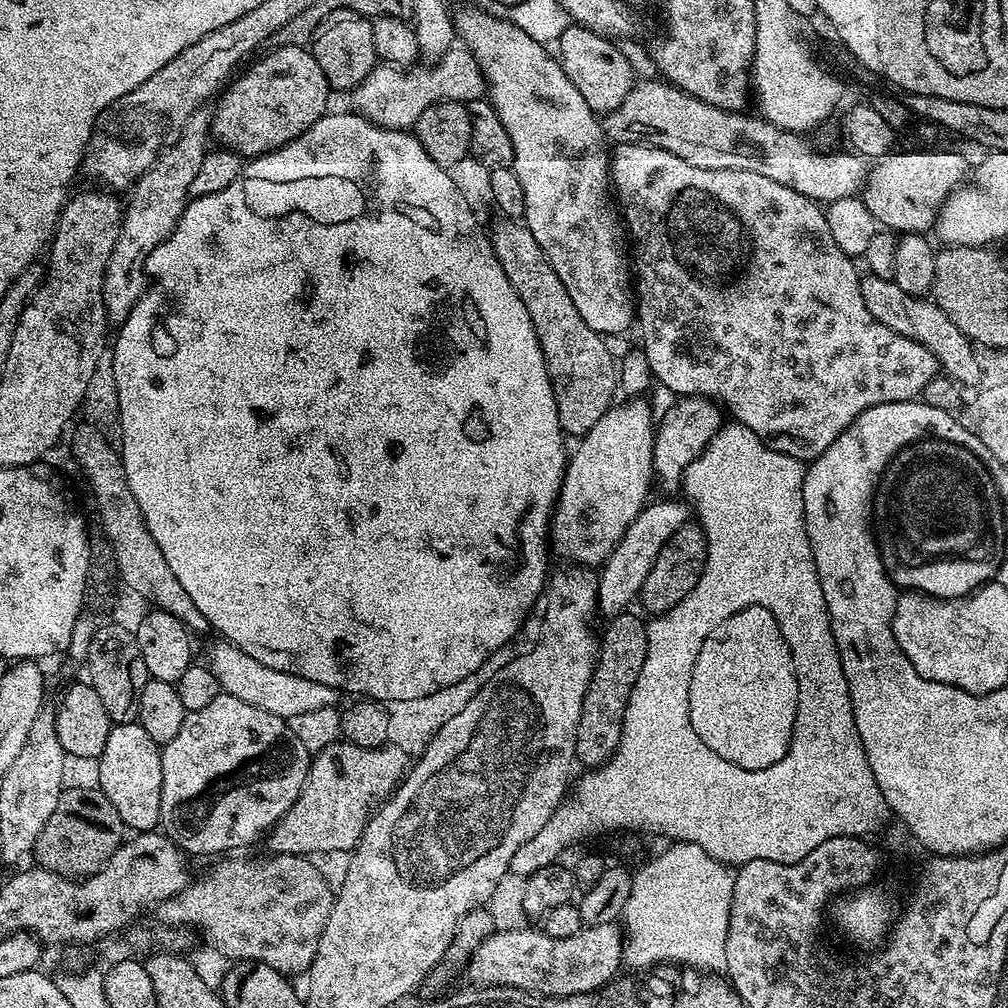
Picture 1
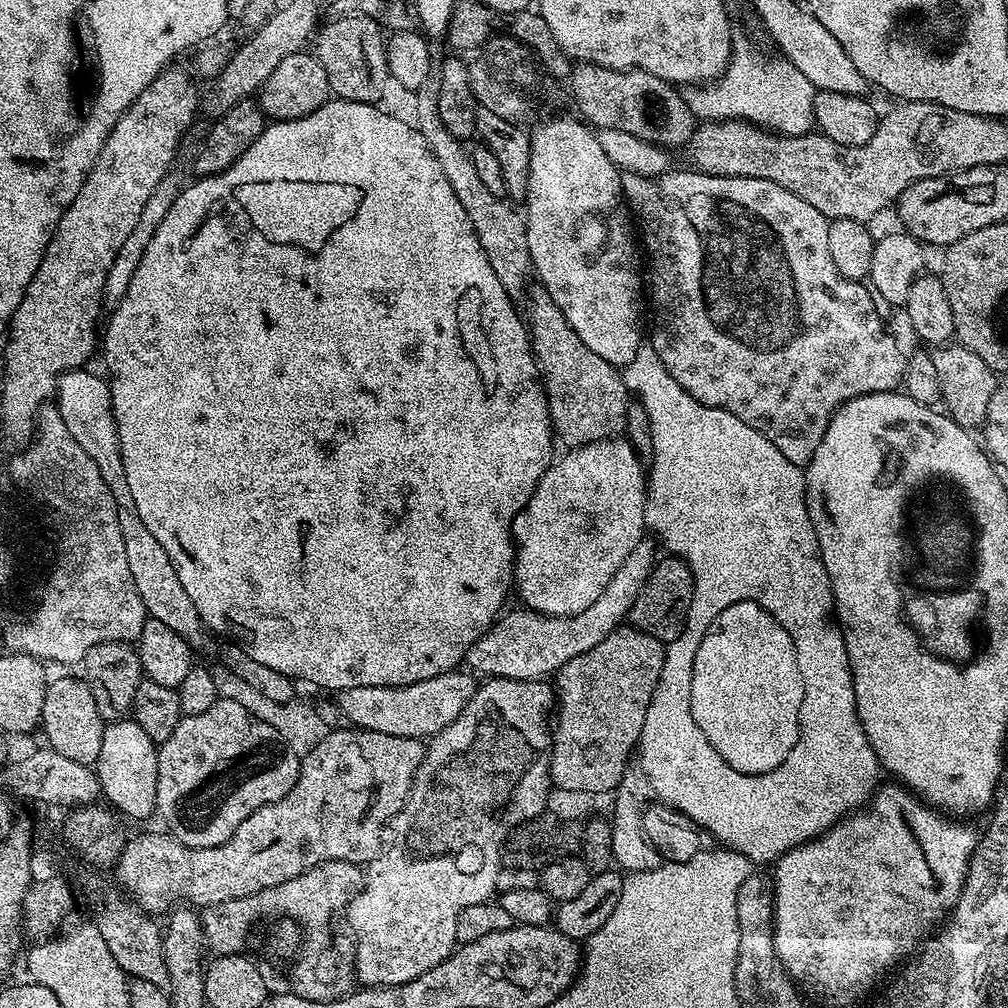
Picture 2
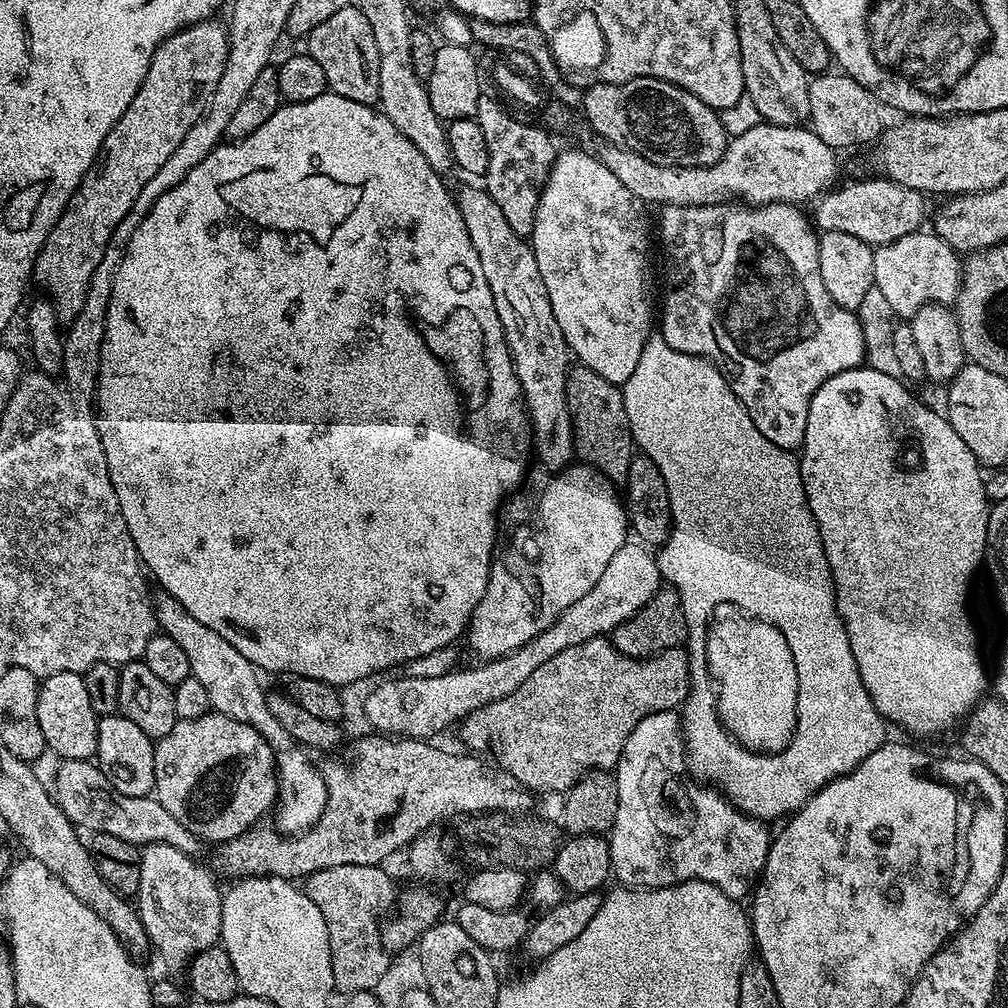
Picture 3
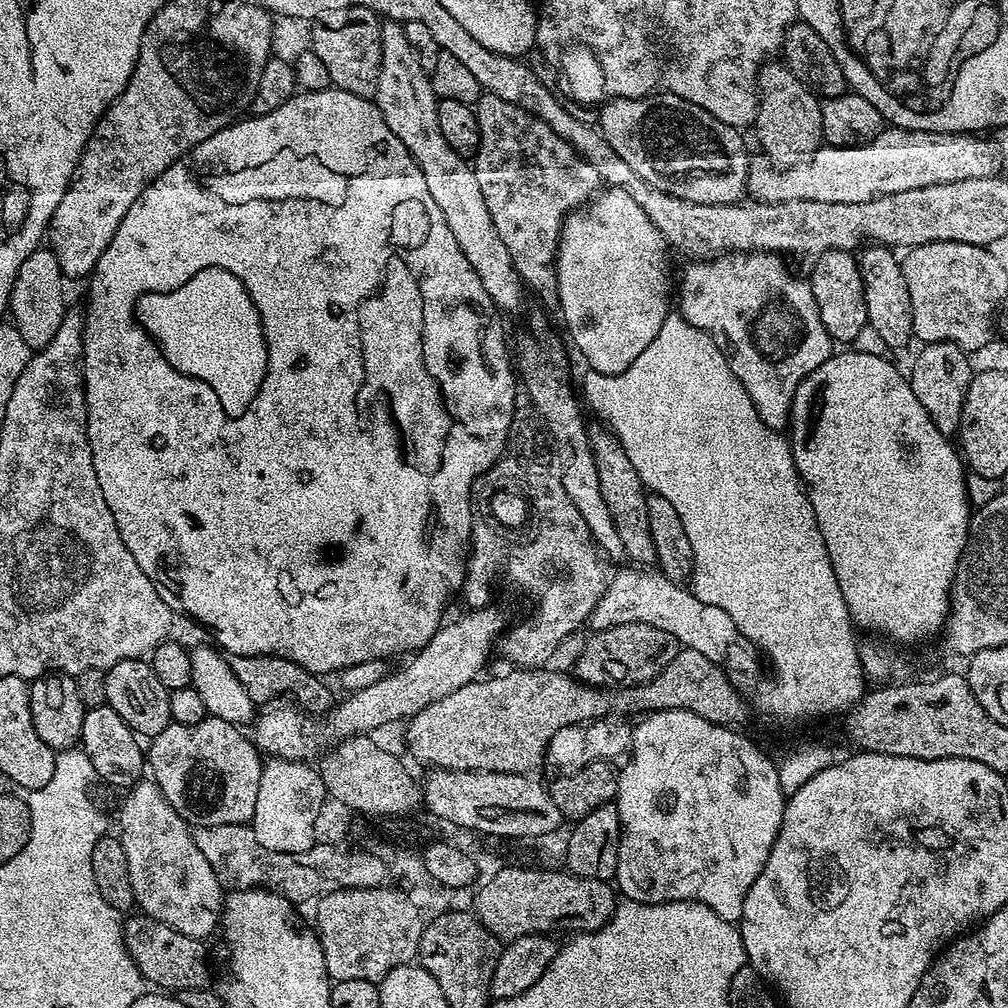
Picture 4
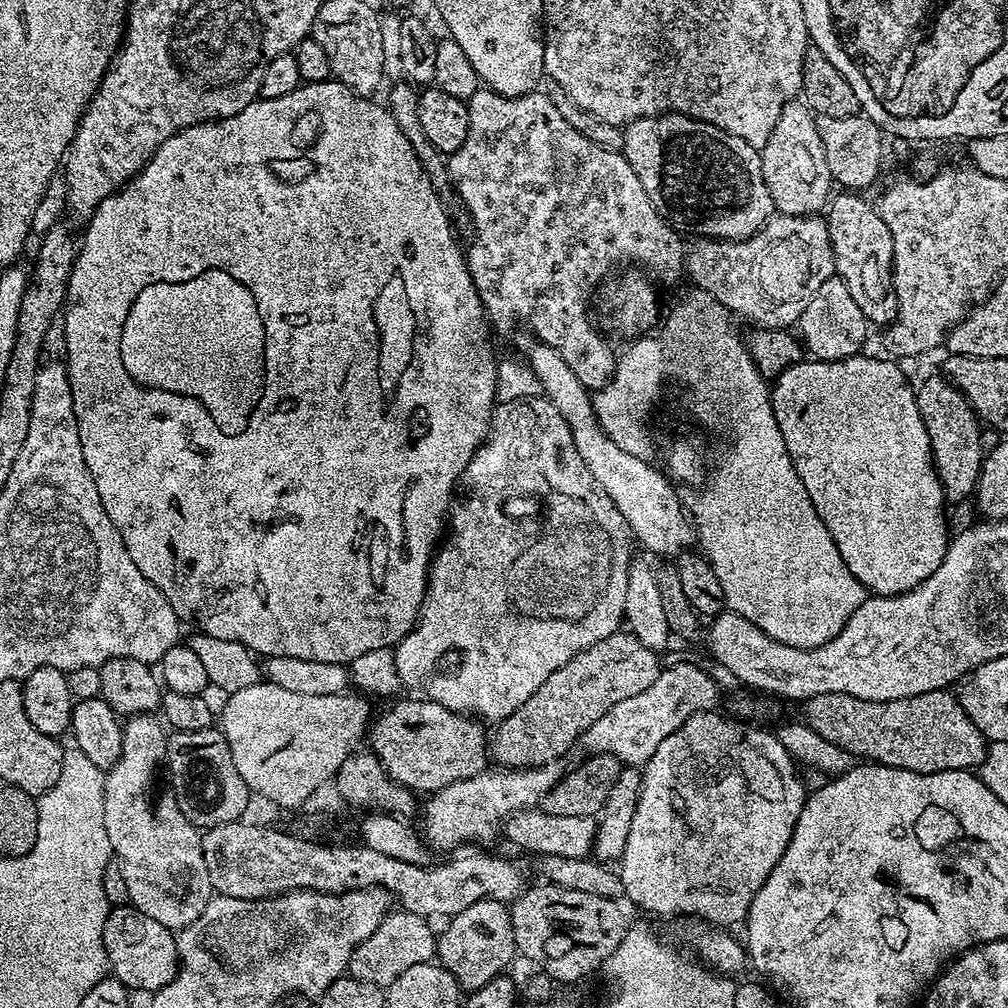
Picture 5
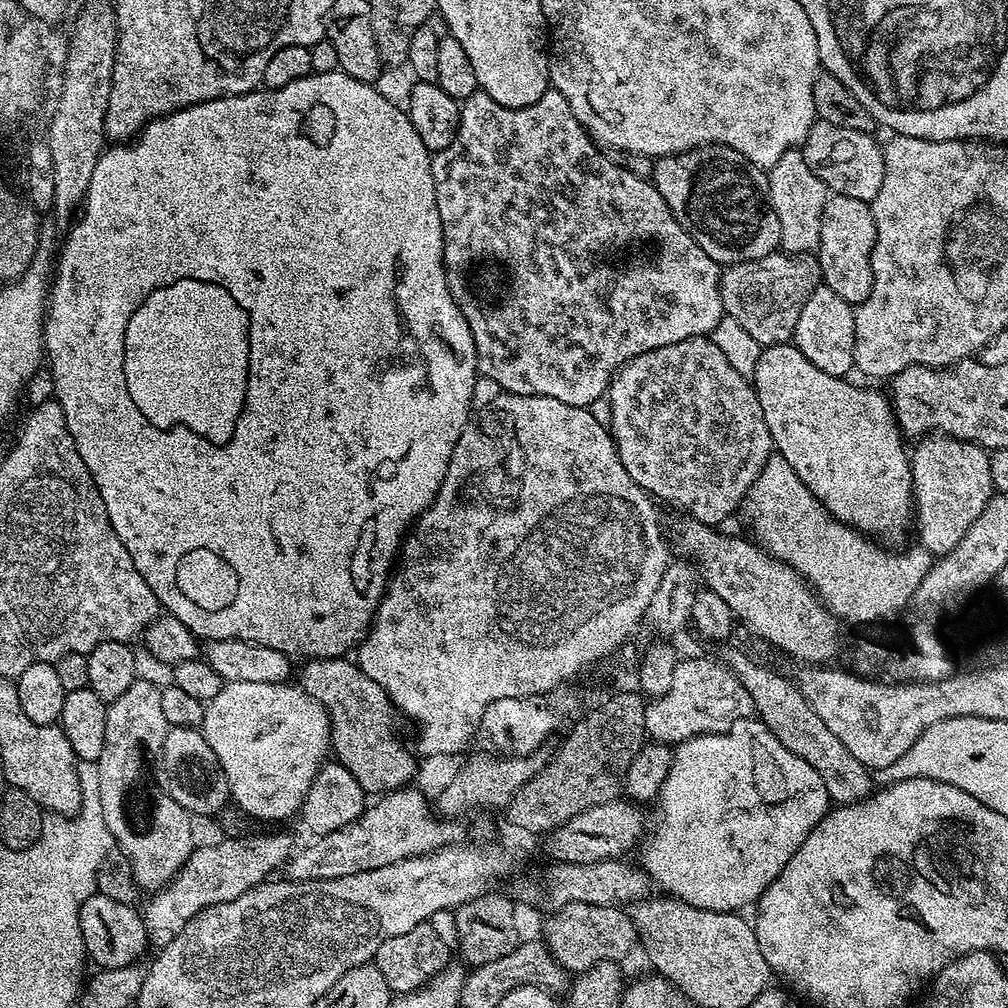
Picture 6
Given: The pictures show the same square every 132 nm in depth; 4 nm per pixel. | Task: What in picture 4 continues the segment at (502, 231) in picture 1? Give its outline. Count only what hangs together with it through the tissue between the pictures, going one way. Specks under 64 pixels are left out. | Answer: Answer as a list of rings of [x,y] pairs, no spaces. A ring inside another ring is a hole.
[[[593,427],[589,431],[588,441],[598,470],[598,482],[602,486],[602,498],[606,498],[606,506],[610,509],[611,517],[614,518],[614,526],[618,526],[625,557],[636,566],[655,565],[654,538],[650,535],[650,522],[646,515],[649,493],[640,480],[638,470],[634,470],[630,458],[626,458],[626,450],[620,445],[618,437],[607,427],[599,427]]]

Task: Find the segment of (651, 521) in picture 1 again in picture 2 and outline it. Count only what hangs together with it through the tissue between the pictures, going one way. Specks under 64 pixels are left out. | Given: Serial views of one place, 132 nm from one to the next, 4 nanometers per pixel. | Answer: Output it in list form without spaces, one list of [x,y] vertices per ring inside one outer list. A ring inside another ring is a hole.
[[[651,539],[640,540],[638,546],[631,550],[629,557],[618,568],[601,597],[589,609],[582,610],[581,614],[544,616],[540,612],[525,608],[507,611],[488,628],[482,638],[474,642],[465,656],[467,667],[471,671],[482,673],[486,678],[539,680],[558,672],[570,658],[576,658],[579,654],[592,650],[627,619],[646,578],[655,567],[656,553],[654,554],[653,545],[655,546],[655,543]]]

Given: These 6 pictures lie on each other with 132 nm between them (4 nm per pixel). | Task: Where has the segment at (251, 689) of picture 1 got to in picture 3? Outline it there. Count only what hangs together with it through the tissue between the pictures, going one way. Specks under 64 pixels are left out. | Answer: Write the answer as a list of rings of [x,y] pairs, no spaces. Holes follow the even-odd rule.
[[[639,542],[623,544],[618,554],[610,558],[606,565],[606,574],[598,578],[598,583],[590,589],[590,594],[586,594],[574,606],[570,606],[570,610],[566,610],[560,615],[560,619],[555,620],[546,630],[542,630],[542,634],[538,634],[526,646],[505,656],[499,656],[496,660],[477,663],[477,668],[468,668],[465,672],[453,670],[438,678],[412,678],[401,675],[398,680],[381,679],[377,689],[366,700],[369,726],[377,733],[387,734],[392,738],[436,738],[432,736],[446,731],[451,724],[452,727],[459,725],[460,721],[465,720],[474,710],[490,702],[498,702],[506,698],[506,694],[514,694],[514,690],[518,690],[518,686],[522,686],[522,682],[526,682],[526,678],[530,678],[530,674],[534,674],[534,670],[538,670],[542,662],[550,662],[554,654],[562,654],[562,650],[578,646],[595,636],[608,636],[615,628],[622,626],[622,622],[638,614],[638,610],[642,610],[646,602],[650,602],[650,598],[654,598],[654,594],[661,587],[662,577],[660,568],[656,565],[655,555]]]

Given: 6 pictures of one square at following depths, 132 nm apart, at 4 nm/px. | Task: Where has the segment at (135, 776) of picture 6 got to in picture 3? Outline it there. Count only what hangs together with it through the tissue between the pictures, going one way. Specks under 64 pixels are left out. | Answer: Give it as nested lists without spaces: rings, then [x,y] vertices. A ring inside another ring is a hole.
[[[145,844],[140,854],[142,878],[140,889],[136,891],[134,897],[138,905],[140,925],[144,928],[149,945],[153,949],[156,947],[160,951],[161,958],[172,968],[183,969],[199,952],[207,948],[215,948],[220,944],[222,902],[224,901],[222,888],[216,885],[217,877],[207,867],[204,869],[196,860],[199,859],[195,855],[165,844]]]

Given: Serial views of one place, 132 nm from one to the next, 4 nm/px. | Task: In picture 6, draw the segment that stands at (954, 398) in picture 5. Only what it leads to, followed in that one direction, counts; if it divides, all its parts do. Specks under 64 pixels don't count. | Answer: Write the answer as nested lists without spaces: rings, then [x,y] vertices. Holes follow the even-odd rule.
[[[929,434],[917,444],[920,445],[910,452],[914,528],[916,524],[919,547],[939,558],[962,542],[962,534],[974,526],[978,514],[982,514],[986,502],[993,496],[992,458],[979,444],[943,434]]]

